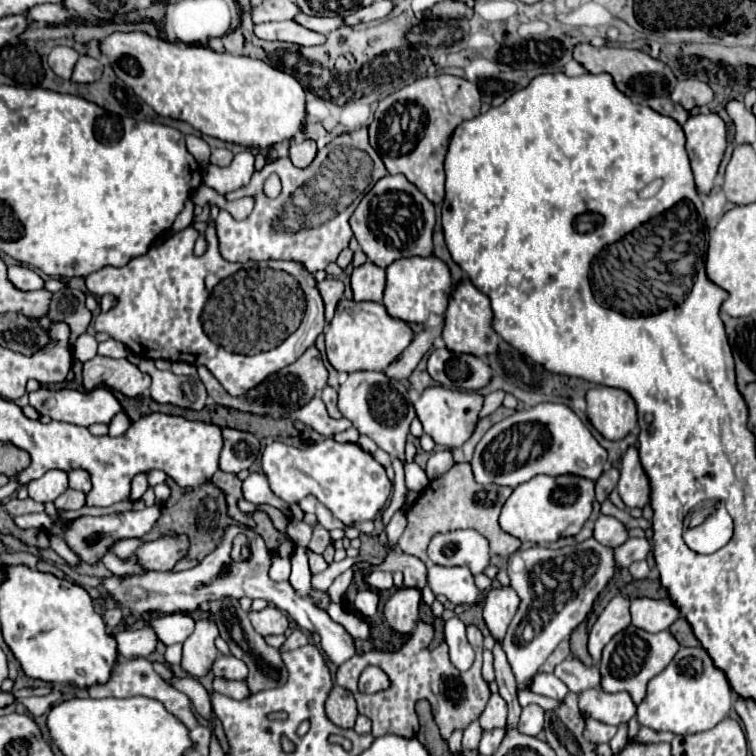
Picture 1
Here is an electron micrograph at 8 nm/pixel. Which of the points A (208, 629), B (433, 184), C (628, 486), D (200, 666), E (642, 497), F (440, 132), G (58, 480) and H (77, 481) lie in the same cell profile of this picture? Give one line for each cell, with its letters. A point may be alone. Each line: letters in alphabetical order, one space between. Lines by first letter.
A D
B F
C E
G
H

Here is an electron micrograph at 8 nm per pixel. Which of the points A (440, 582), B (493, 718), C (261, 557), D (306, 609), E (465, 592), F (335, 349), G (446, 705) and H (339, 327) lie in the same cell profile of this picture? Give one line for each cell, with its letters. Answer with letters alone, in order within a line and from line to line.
A E
B
C D
F H
G

